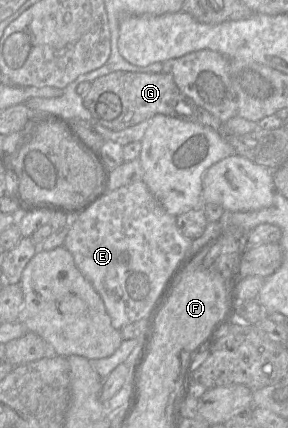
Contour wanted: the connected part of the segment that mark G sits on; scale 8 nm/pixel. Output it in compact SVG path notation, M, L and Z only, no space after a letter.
M116 71L116 72L109 73L107 75L104 75L102 77L99 77L92 82L90 90L83 100L83 106L89 110L93 119L96 120L97 123L99 123L101 126L108 128L110 130L113 130L113 131L124 130L126 128L137 125L140 122L144 122L144 121L152 118L154 115L163 114L166 116L175 117L175 118L183 120L183 121L198 123L198 124L204 125L206 127L210 127L213 130L215 130L216 132L218 132L226 141L227 141L228 135L242 135L242 134L229 134L228 132L226 132L224 123L218 117L214 116L209 111L207 111L203 107L196 104L190 97L184 95L180 91L178 86L176 85L175 81L173 79L173 76L171 74L167 74L167 73L163 73L163 72L161 72L161 73L137 73L137 72Z

